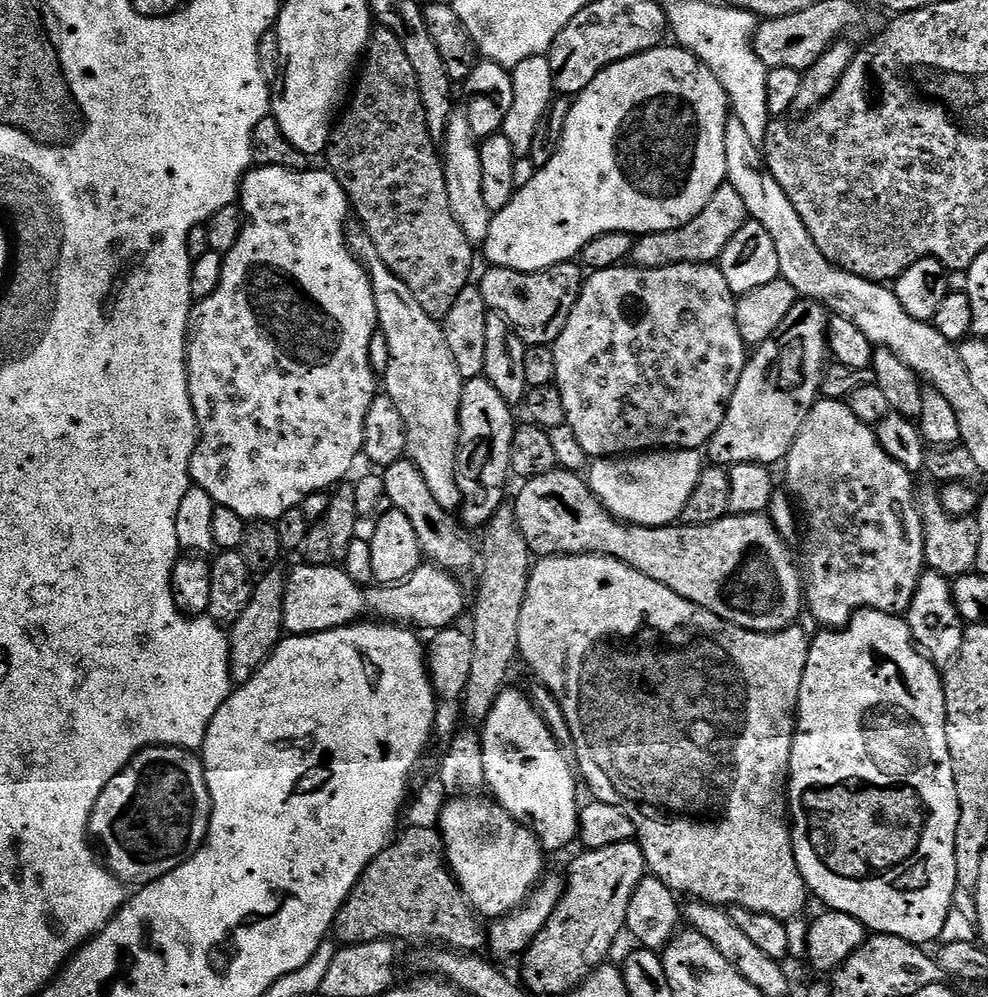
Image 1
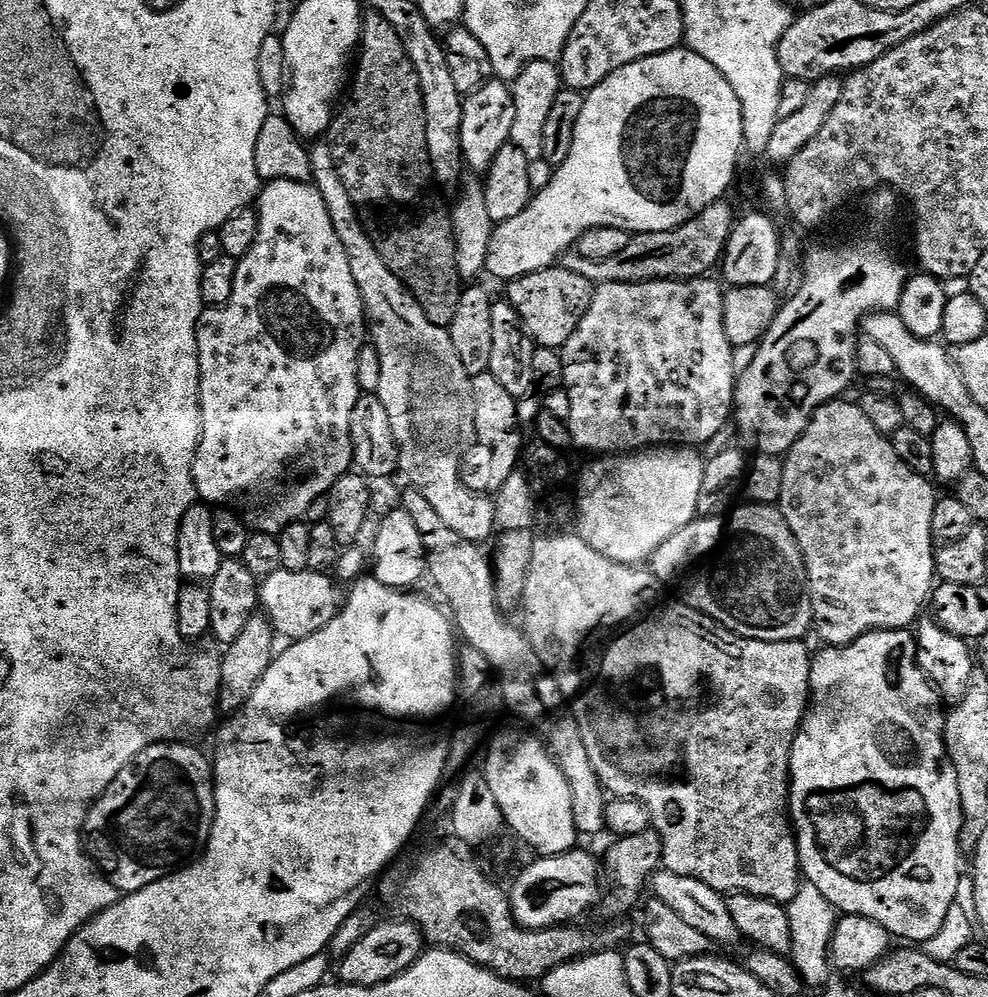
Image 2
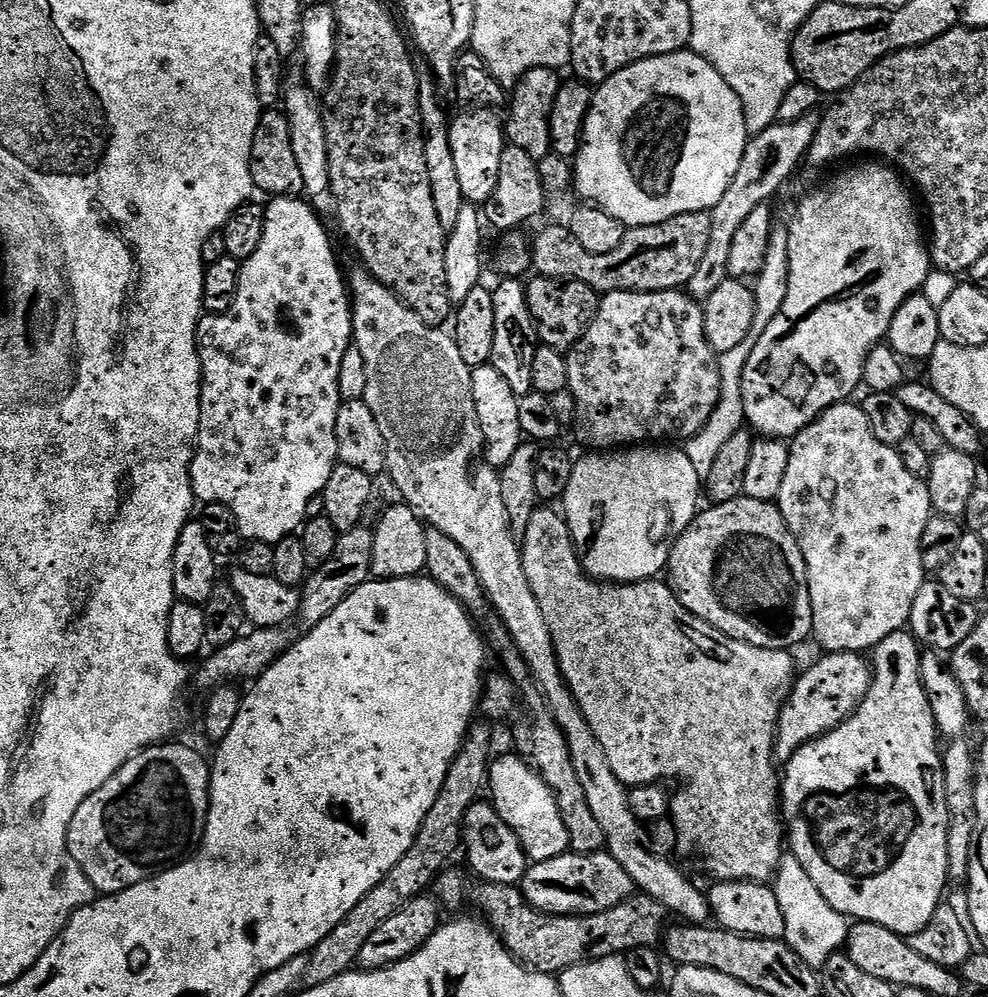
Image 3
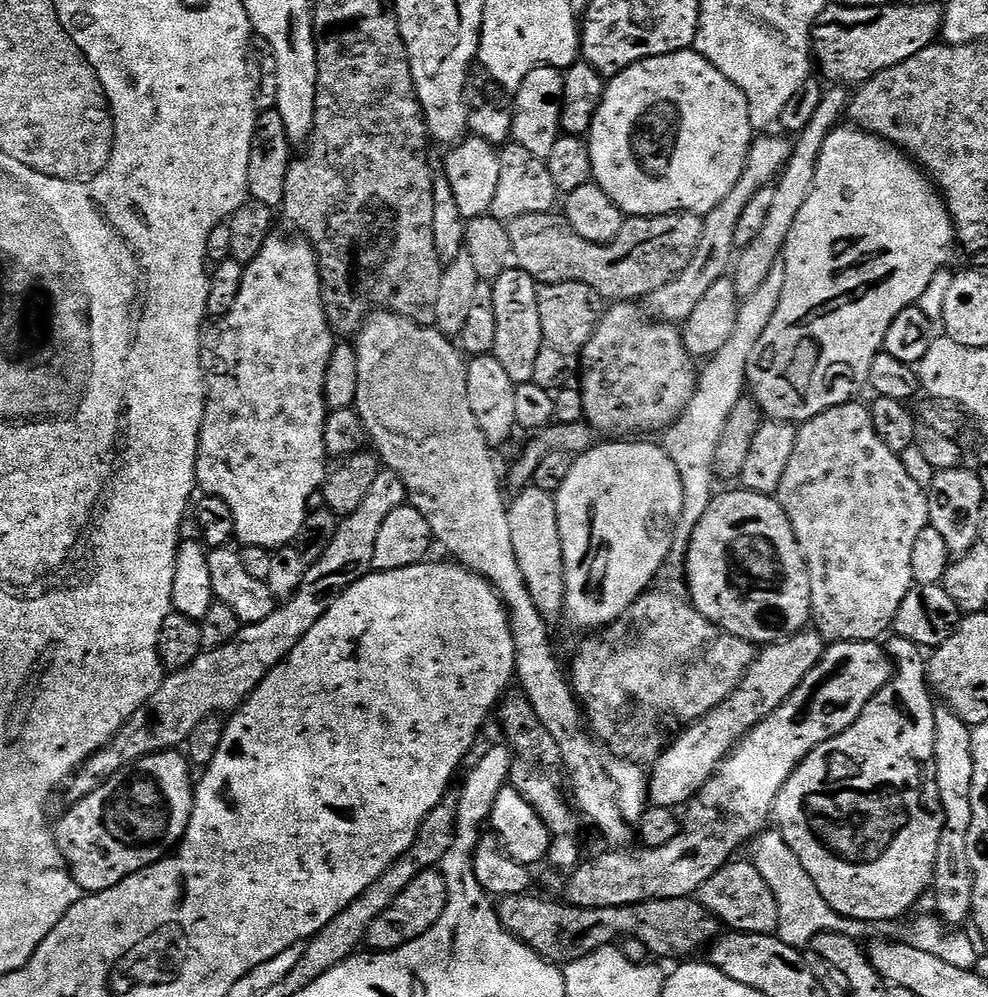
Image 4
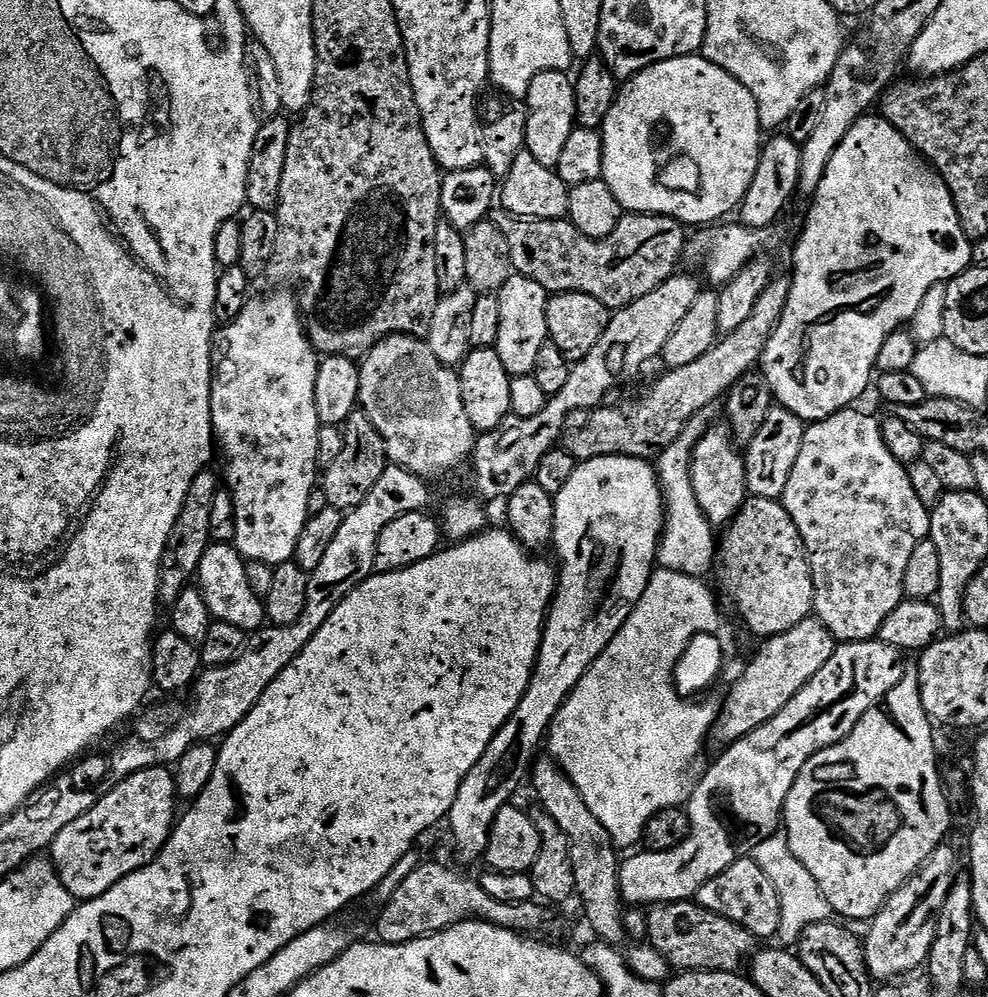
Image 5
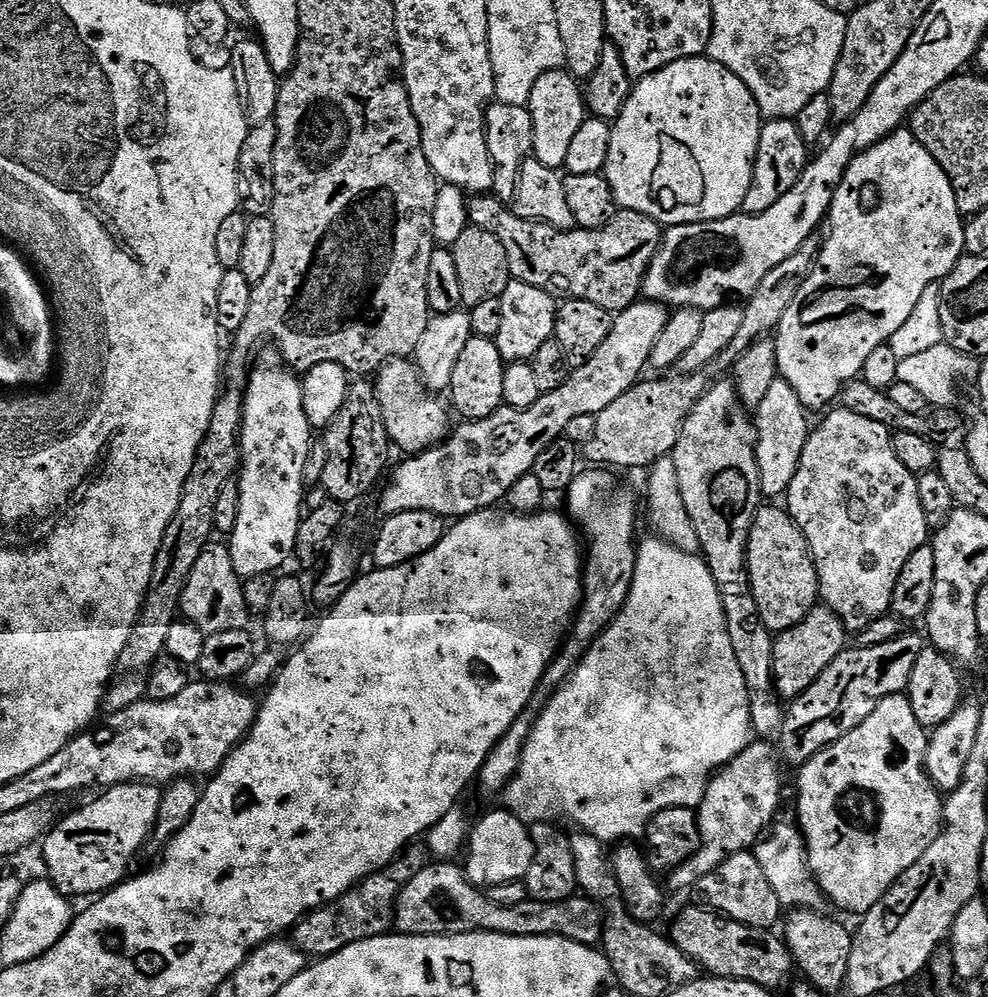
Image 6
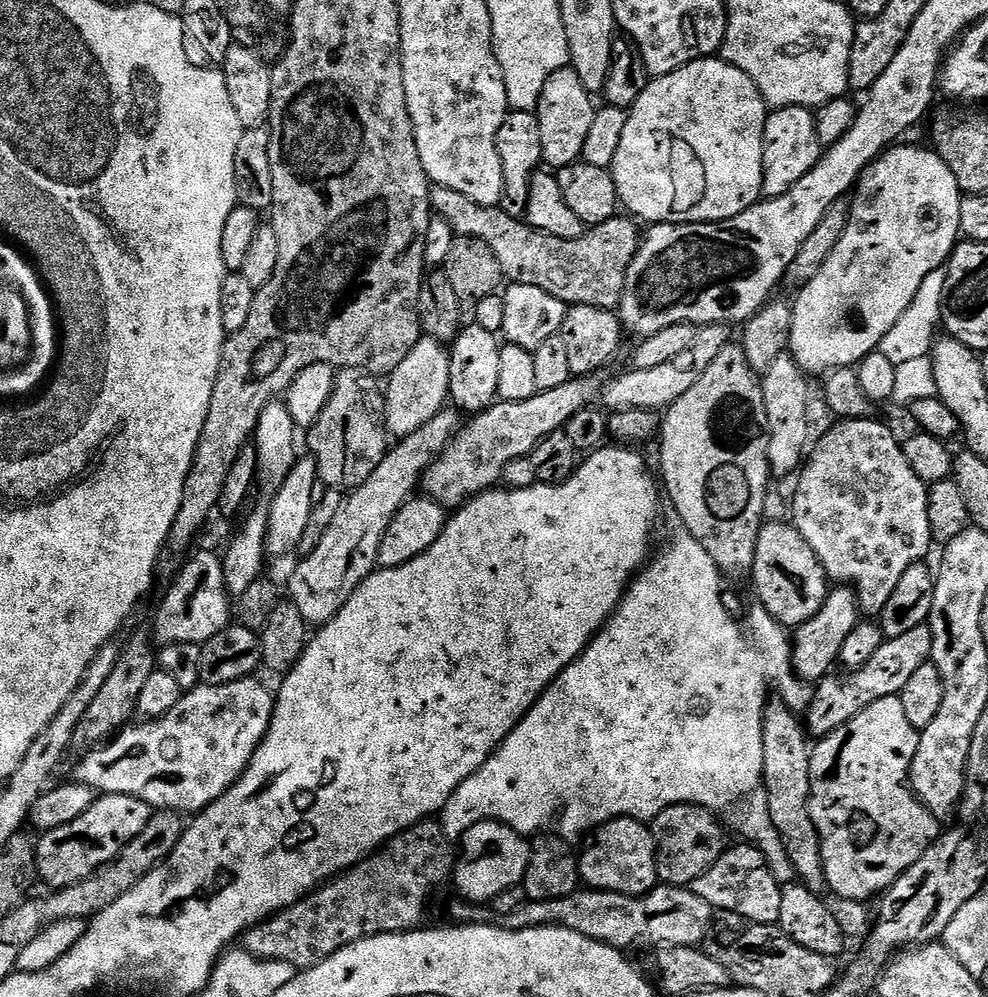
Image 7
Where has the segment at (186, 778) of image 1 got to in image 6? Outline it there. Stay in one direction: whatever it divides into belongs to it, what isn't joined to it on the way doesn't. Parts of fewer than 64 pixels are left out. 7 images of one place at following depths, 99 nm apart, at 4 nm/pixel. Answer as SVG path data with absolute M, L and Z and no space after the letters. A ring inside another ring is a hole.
M151 782L113 784L101 792L104 793L97 800L90 801L85 808L80 808L69 816L67 813L42 841L44 864L48 867L47 879L59 892L69 898L75 898L75 896L92 898L121 883L129 875L128 867L131 866L132 859L139 854L140 848L142 852L147 845L148 837L152 835L152 828L158 818L161 789Z

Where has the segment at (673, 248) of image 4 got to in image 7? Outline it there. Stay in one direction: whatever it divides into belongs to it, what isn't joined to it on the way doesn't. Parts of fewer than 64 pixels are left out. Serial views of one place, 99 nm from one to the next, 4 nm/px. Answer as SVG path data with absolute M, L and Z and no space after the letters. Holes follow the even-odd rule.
M439 186L432 189L432 210L439 219L452 227L457 237L469 236L486 242L494 252L494 257L498 258L503 275L511 283L538 286L538 290L546 290L546 294L554 294L554 298L569 306L585 304L599 308L619 309L624 289L624 275L630 262L634 262L634 254L640 248L642 239L641 229L636 229L637 221L624 214L618 214L606 222L589 227L582 234L582 238L573 240L554 238L550 234L531 228L523 219L506 214L498 206L495 208L478 206L478 202L470 202L466 194L458 194L458 190Z

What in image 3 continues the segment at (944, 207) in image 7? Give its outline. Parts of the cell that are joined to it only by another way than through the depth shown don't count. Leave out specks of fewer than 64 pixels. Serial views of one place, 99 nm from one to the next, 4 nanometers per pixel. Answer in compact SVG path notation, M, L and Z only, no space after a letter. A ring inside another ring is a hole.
M880 162L860 164L857 168L848 168L837 174L833 180L816 188L796 208L792 221L787 221L789 232L789 290L782 308L758 340L754 352L750 354L742 374L741 396L744 403L744 418L759 435L764 438L775 438L787 441L797 436L806 425L818 419L822 413L835 404L845 403L861 387L864 379L864 360L870 350L881 343L888 335L888 327L898 310L898 306L908 296L915 296L923 289L930 269L933 267L929 245L926 243L926 232L920 229L920 216L916 213L916 204L912 201L913 189L906 183L905 177L895 167L885 166Z

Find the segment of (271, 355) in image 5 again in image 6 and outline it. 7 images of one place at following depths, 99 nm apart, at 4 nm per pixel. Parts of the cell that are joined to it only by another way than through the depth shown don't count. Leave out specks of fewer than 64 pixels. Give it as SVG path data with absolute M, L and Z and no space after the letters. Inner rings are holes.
M261 351L260 365L251 369L248 387L244 390L244 417L240 420L240 469L238 483L238 522L230 533L230 547L234 570L242 578L275 573L295 553L298 526L305 511L306 458L314 443L314 430L302 406L302 383L295 371L282 363L279 352Z

